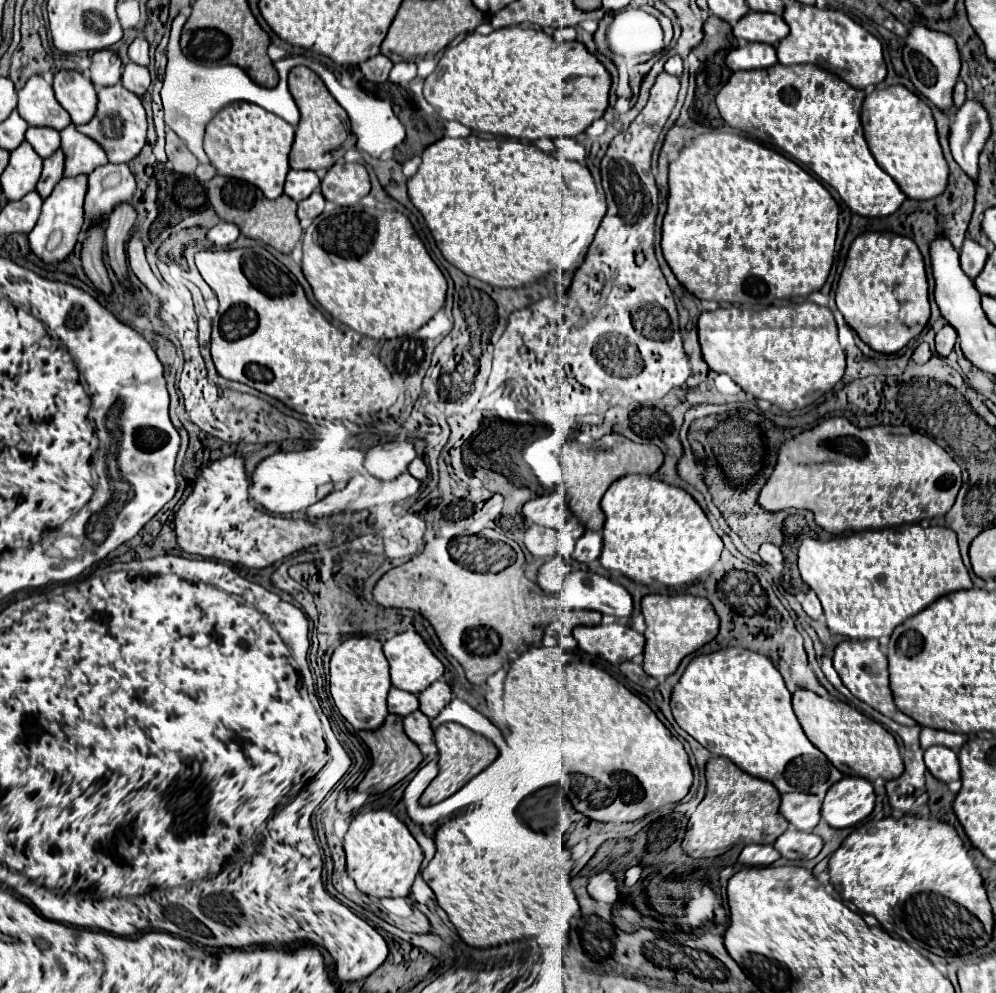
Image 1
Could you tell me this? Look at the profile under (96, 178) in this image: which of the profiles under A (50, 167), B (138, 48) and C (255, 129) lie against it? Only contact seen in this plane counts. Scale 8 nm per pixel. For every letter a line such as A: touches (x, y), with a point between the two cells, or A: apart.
A: apart
B: apart
C: apart

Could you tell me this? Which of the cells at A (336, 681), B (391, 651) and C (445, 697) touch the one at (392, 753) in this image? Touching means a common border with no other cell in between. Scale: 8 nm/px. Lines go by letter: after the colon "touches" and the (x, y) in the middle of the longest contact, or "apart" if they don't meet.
A: touches (376, 728)
B: apart
C: apart

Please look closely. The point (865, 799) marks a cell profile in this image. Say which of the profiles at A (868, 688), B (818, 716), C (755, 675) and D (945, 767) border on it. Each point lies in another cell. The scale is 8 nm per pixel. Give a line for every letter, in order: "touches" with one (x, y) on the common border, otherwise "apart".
A: apart
B: touches (859, 776)
C: touches (832, 786)
D: apart

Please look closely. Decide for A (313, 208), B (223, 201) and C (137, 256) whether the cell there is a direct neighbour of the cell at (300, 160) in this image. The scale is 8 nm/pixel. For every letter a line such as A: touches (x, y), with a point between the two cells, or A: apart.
A: apart
B: apart
C: apart

